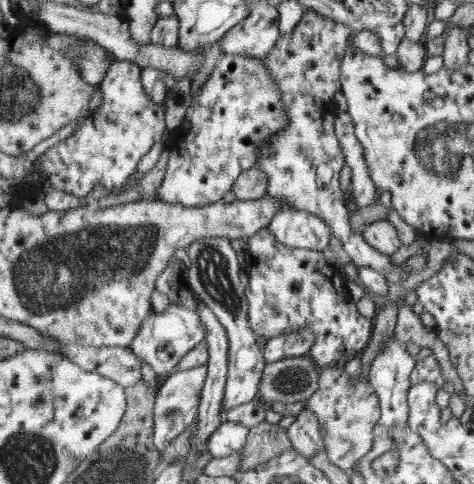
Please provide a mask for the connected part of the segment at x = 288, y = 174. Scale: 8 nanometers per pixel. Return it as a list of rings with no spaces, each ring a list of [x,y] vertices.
[[[314,9],[304,10],[290,35],[280,34],[274,51],[258,58],[271,70],[272,77],[283,93],[288,112],[288,127],[276,135],[270,135],[268,146],[261,150],[258,167],[268,176],[266,196],[324,219],[356,266],[370,267],[382,273],[391,284],[406,280],[411,272],[406,270],[405,264],[392,264],[390,257],[374,250],[362,234],[352,232],[351,215],[339,181],[346,160],[334,130],[334,118],[338,114],[334,96],[341,91],[340,65],[349,46],[348,36],[352,32],[350,27],[336,23]]]

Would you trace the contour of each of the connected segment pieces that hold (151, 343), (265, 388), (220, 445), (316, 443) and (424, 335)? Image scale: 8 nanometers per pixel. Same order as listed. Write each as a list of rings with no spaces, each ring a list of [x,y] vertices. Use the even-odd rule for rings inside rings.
[[[170,304],[162,313],[155,312],[143,320],[139,334],[132,339],[132,344],[127,347],[138,358],[145,359],[150,364],[158,377],[166,378],[174,370],[178,369],[180,359],[194,350],[196,346],[207,338],[207,328],[196,310],[182,305]]]
[[[308,356],[267,363],[259,391],[266,402],[294,404],[318,389],[320,368]]]
[[[224,422],[208,438],[208,453],[212,458],[228,457],[232,452],[240,453],[247,444],[246,436],[249,436],[246,425]]]
[[[306,409],[300,411],[296,418],[295,423],[292,423],[286,429],[286,434],[293,449],[310,460],[319,450],[324,450],[325,448],[319,431],[320,423],[314,412]]]
[[[406,304],[399,307],[395,335],[402,346],[407,346],[407,342],[410,341],[420,347],[429,347],[432,345],[434,338],[433,334],[424,328],[420,317],[412,311],[412,307]]]

